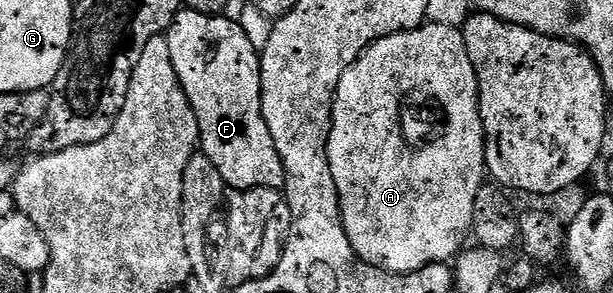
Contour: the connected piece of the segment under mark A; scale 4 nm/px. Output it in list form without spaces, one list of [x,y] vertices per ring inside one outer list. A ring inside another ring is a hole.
[[[428,22],[417,30],[399,30],[396,34],[386,36],[374,44],[370,44],[360,53],[358,60],[342,72],[336,89],[336,101],[332,104],[332,127],[328,137],[328,159],[330,160],[330,172],[334,176],[334,184],[340,201],[340,215],[346,228],[346,236],[354,248],[354,252],[369,266],[376,266],[379,270],[385,270],[391,274],[413,274],[427,266],[433,266],[435,262],[451,263],[461,250],[465,249],[467,238],[472,234],[472,221],[474,220],[474,200],[478,192],[486,184],[486,163],[488,160],[488,140],[484,136],[484,121],[480,115],[480,85],[474,64],[466,52],[466,40],[463,29],[446,24],[434,24]],[[413,92],[433,94],[447,111],[448,134],[444,135],[444,142],[436,142],[429,151],[410,152],[409,146],[405,146],[402,140],[402,126],[398,124],[398,112],[402,99]]]

